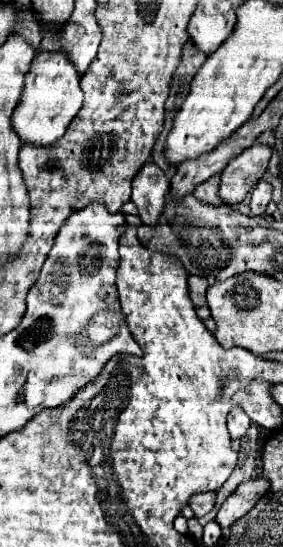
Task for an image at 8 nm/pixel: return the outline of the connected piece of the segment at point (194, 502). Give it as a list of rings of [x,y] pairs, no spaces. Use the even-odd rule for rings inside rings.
[[[198,493],[190,499],[188,505],[192,507],[196,517],[202,517],[214,509],[214,503],[216,503],[216,493]]]

